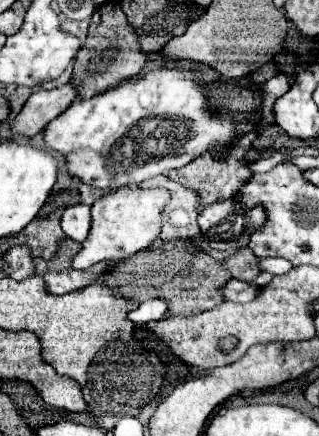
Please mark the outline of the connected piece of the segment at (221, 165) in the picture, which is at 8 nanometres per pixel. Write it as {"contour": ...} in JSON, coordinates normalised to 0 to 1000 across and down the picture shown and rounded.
{"contour":[[[658,353],[627,358],[577,385],[539,390],[527,404],[602,436],[633,454],[633,468],[665,468],[683,454],[734,454],[796,394],[759,362],[671,362]]]}

